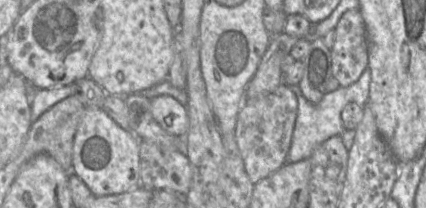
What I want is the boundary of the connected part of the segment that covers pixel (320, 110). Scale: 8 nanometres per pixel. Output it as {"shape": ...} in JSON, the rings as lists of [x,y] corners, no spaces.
{"shape":[[[367,68],[355,83],[350,86],[340,86],[335,91],[325,94],[318,104],[310,103],[303,96],[298,85],[289,86],[297,96],[298,111],[286,163],[296,163],[303,159],[308,159],[320,144],[333,136],[341,135],[345,130],[341,120],[343,108],[352,102],[358,104],[362,109],[367,105],[370,80],[371,72]]]}

